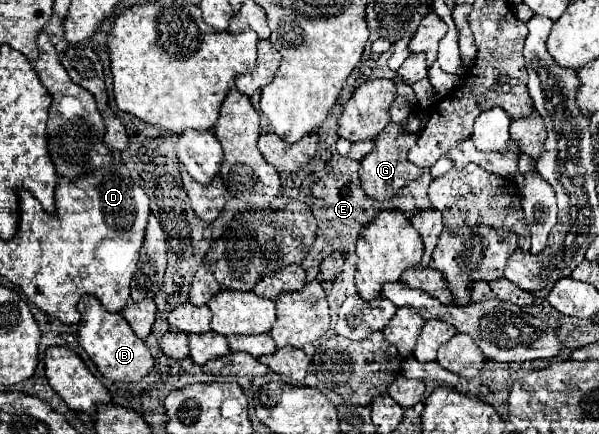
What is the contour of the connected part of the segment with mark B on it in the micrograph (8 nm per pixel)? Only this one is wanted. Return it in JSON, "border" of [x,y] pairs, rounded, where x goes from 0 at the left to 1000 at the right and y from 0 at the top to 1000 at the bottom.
{"border":[[[137,680],[130,694],[130,717],[137,726],[134,758],[130,758],[130,786],[160,841],[160,850],[187,878],[230,878],[240,869],[254,841],[257,823],[244,790],[227,776],[214,749],[214,740],[204,730],[204,721],[184,721],[170,712],[167,694],[154,680]]]}

